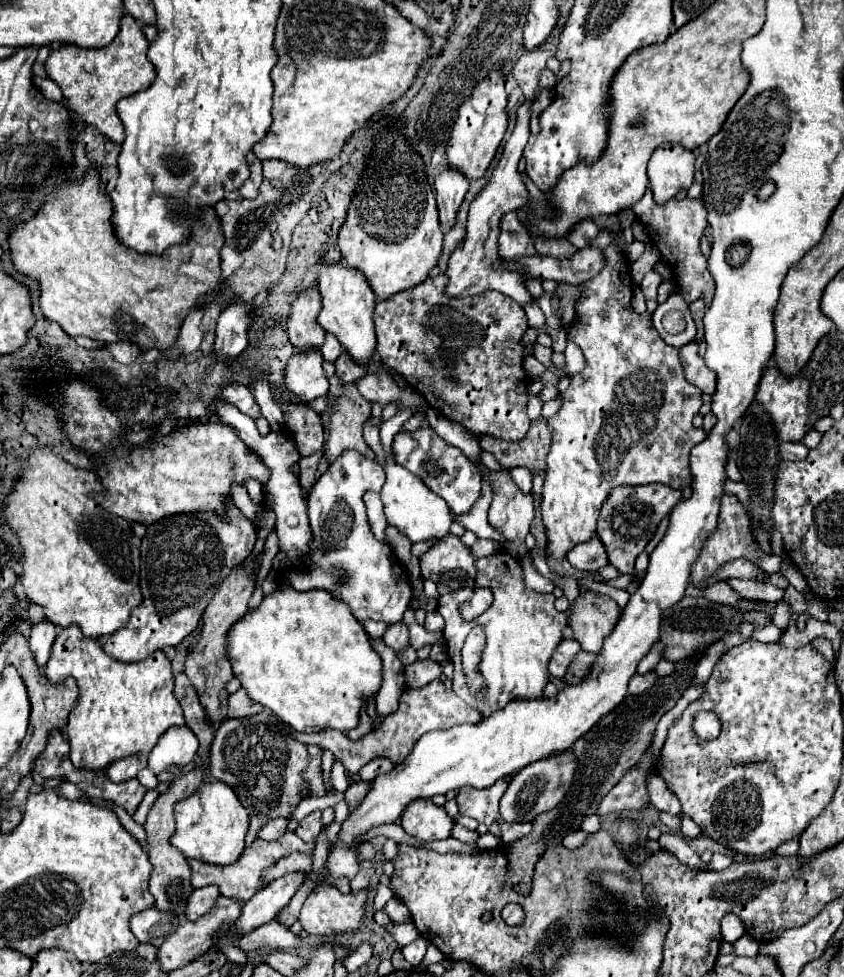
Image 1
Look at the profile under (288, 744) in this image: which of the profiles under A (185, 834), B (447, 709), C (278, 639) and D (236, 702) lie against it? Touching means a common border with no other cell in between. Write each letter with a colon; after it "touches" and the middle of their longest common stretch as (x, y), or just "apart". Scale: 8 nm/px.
A: touches (240, 804)
B: touches (302, 741)
C: touches (278, 718)
D: touches (245, 716)

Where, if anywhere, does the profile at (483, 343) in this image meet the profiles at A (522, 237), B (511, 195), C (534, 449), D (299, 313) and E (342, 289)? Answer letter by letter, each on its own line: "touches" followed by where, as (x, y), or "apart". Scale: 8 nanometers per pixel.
A: apart
B: touches (479, 294)
C: touches (504, 439)
D: apart
E: touches (374, 329)

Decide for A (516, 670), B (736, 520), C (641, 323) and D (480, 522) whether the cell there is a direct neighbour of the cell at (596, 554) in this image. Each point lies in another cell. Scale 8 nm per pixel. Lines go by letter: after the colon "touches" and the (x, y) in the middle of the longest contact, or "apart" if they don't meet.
A: apart
B: apart
C: touches (577, 544)
D: apart

